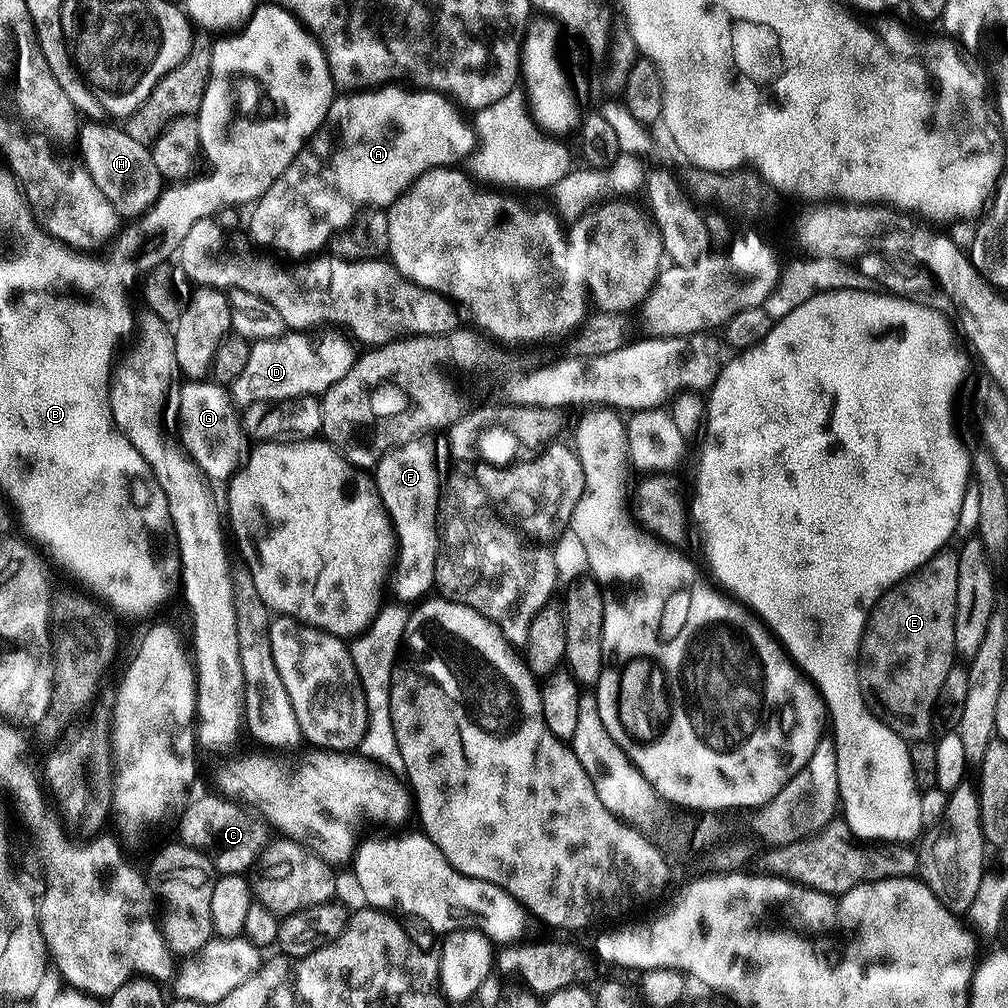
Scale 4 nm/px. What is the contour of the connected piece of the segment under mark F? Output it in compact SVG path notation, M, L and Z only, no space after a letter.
M417 438L401 448L393 448L374 469L376 494L394 533L396 577L392 580L392 592L400 602L416 602L427 597L433 591L436 578L436 502L440 498L442 476L436 473L436 460L426 441Z

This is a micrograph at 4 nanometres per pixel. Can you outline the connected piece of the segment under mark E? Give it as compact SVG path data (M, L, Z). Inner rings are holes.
M948 551L937 552L911 576L880 595L860 640L862 698L875 716L909 742L933 735L938 694L957 655L954 618L959 558L955 551Z

